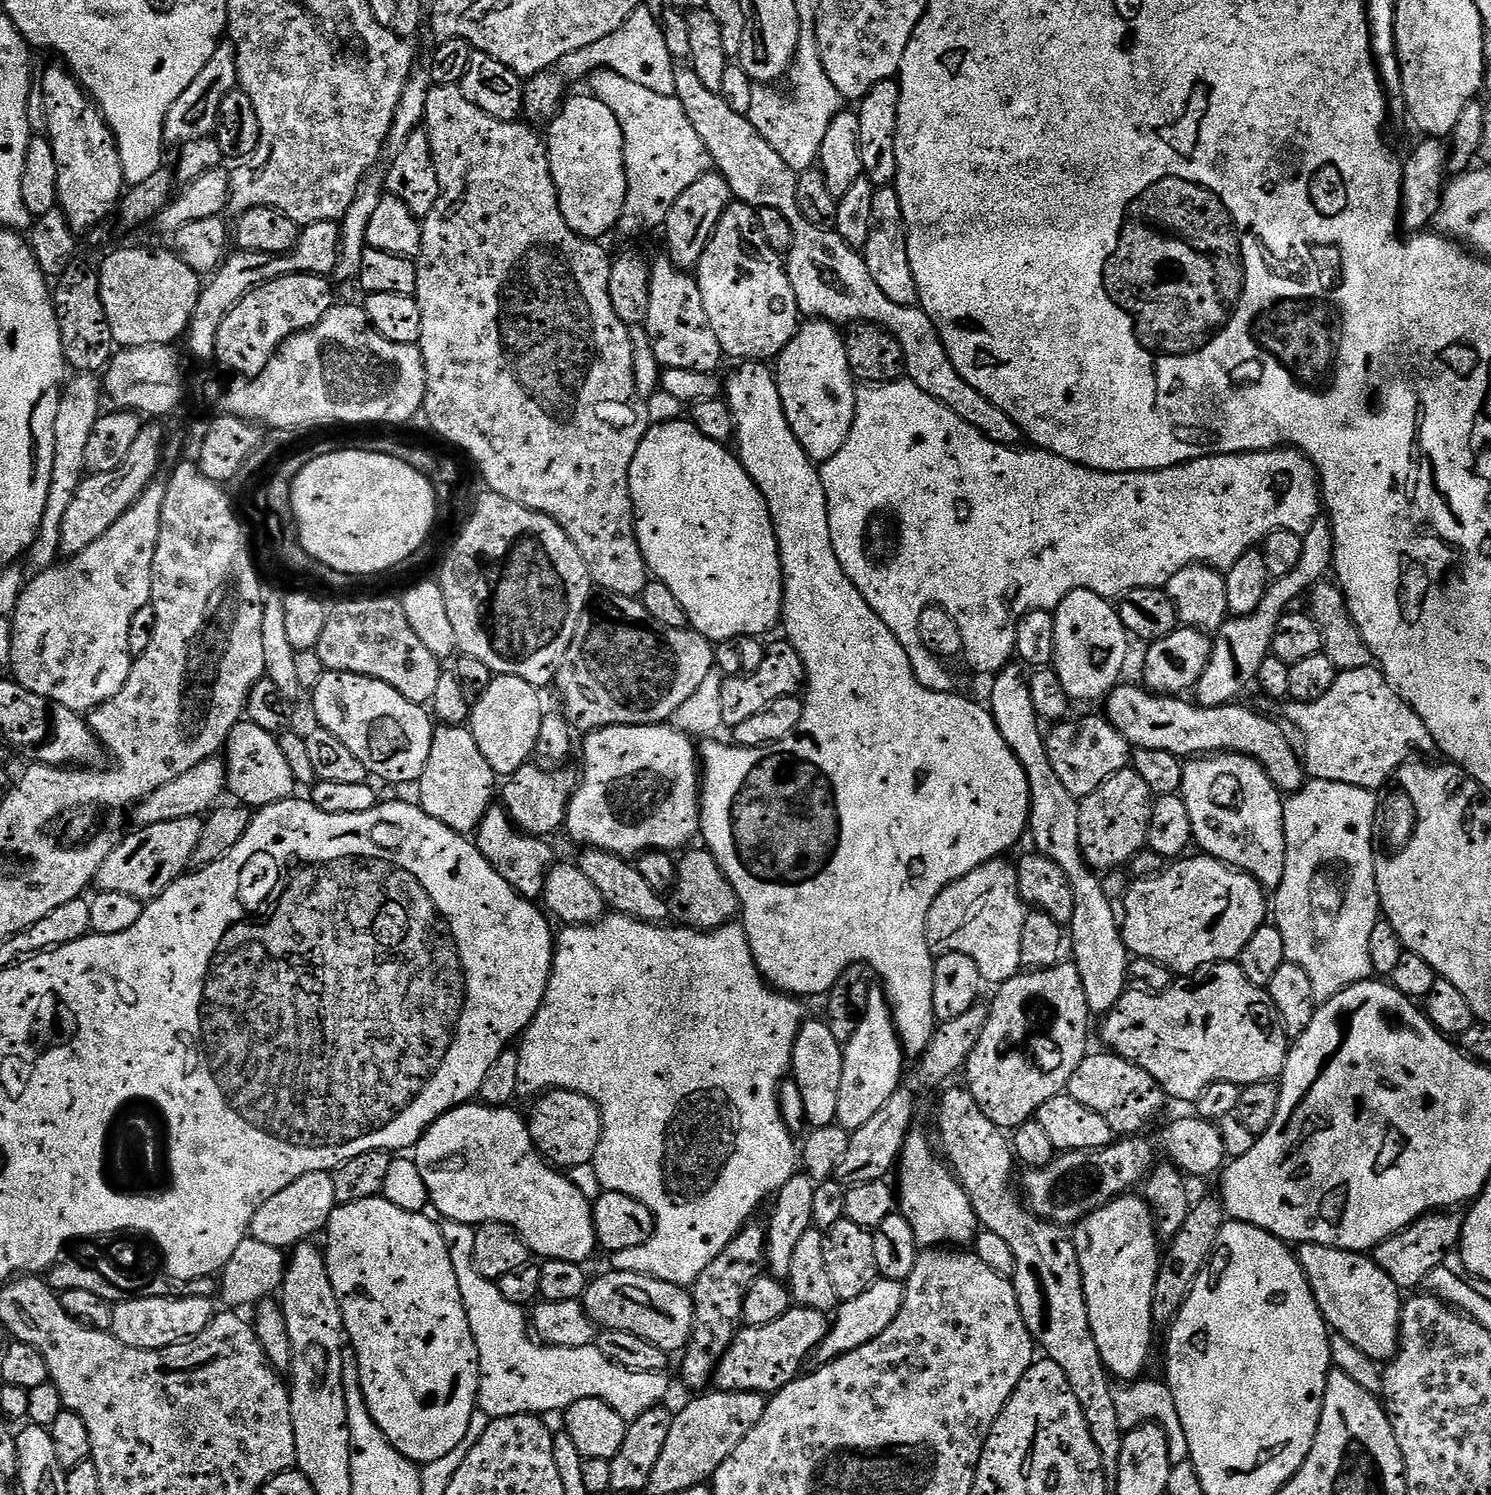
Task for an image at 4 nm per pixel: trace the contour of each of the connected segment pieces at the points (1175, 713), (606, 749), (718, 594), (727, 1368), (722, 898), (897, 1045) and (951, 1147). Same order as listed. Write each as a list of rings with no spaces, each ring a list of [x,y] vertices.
[[[1117,684],[1102,704],[1103,715],[1132,743],[1133,749],[1170,750],[1170,754],[1181,758],[1236,752],[1257,760],[1281,793],[1291,794],[1304,787],[1306,769],[1302,756],[1288,741],[1283,723],[1275,724],[1270,717],[1247,708],[1244,702],[1204,708],[1191,699],[1153,694],[1137,684]]]
[[[671,723],[662,724],[639,724],[638,726],[610,726],[609,728],[597,728],[585,735],[584,740],[584,773],[578,776],[576,792],[568,803],[568,818],[566,821],[566,832],[584,848],[597,848],[613,852],[616,856],[625,858],[639,858],[646,852],[657,850],[677,850],[691,845],[692,840],[697,839],[701,831],[700,806],[702,803],[702,765],[698,759],[698,748],[693,737],[685,732],[680,732],[672,727]]]
[[[684,418],[684,420],[668,420],[665,424],[653,423],[649,427],[648,432],[644,436],[643,442],[638,446],[638,454],[634,454],[634,462],[630,462],[630,498],[632,499],[632,509],[636,512],[636,537],[640,543],[640,549],[644,555],[644,561],[648,564],[648,571],[655,579],[665,583],[666,586],[674,592],[674,596],[678,598],[678,602],[682,604],[682,609],[688,615],[688,623],[692,631],[702,634],[706,639],[719,642],[721,640],[733,640],[739,636],[759,636],[763,637],[764,632],[768,632],[772,627],[779,625],[782,620],[782,613],[784,611],[784,572],[780,569],[780,543],[776,541],[776,528],[772,525],[772,515],[768,509],[766,498],[761,494],[760,488],[750,478],[750,474],[744,469],[740,462],[740,457],[735,451],[727,452],[729,449],[723,444],[714,442],[710,438],[706,438],[706,434],[702,434],[702,430],[698,430],[692,424],[691,419]]]
[[[793,1306],[778,1322],[757,1328],[741,1327],[730,1350],[716,1367],[714,1384],[722,1392],[781,1392],[789,1382],[801,1375],[804,1363],[826,1338],[830,1320],[825,1313],[813,1308]]]
[[[689,847],[683,853],[685,856],[679,857],[676,865],[676,884],[667,897],[668,911],[677,925],[712,932],[724,924],[733,923],[741,915],[740,899],[707,847],[696,847]]]
[[[883,987],[870,988],[860,1025],[854,1036],[843,1045],[843,1050],[842,1087],[838,1090],[836,1123],[851,1134],[866,1126],[866,1122],[870,1122],[870,1118],[874,1118],[874,1114],[882,1110],[888,1099],[902,1087],[902,1081],[906,1076],[906,1053],[900,1042],[900,1035],[896,1032],[893,1005]]]
[[[967,1087],[951,1088],[941,1098],[940,1113],[936,1116],[936,1128],[940,1131],[939,1147],[956,1173],[956,1179],[966,1190],[977,1221],[1010,1246],[1016,1263],[1010,1279],[1018,1298],[1022,1322],[1026,1322],[1043,1355],[1053,1360],[1062,1374],[1066,1374],[1066,1382],[1070,1382],[1070,1390],[1074,1390],[1074,1398],[1078,1398],[1078,1406],[1082,1406],[1086,1414],[1086,1426],[1090,1426],[1090,1438],[1094,1438],[1094,1446],[1098,1446],[1104,1471],[1115,1473],[1116,1463],[1122,1454],[1124,1431],[1122,1426],[1118,1426],[1113,1381],[1104,1367],[1102,1354],[1098,1354],[1098,1342],[1094,1342],[1076,1241],[1069,1233],[1068,1236],[1064,1233],[1067,1231],[1061,1225],[1041,1220],[1026,1207],[1021,1197],[1020,1200],[1016,1197],[1012,1189],[1012,1171],[1018,1168],[1018,1161],[1005,1129],[982,1114],[982,1106],[978,1106],[974,1094]]]

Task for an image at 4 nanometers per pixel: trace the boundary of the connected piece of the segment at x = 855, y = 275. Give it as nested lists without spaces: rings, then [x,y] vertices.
[[[691,66],[677,67],[676,73],[680,75],[680,90],[676,93],[675,99],[684,96],[682,106],[686,110],[686,118],[690,118],[694,130],[698,130],[698,136],[706,142],[706,148],[712,155],[715,171],[726,177],[733,197],[739,203],[751,204],[757,210],[762,208],[782,210],[782,214],[786,214],[786,218],[790,218],[790,226],[794,226],[796,237],[794,238],[794,246],[786,254],[786,267],[790,286],[796,291],[797,309],[803,315],[805,312],[805,317],[819,318],[837,326],[852,326],[857,322],[867,322],[888,329],[888,333],[898,341],[904,351],[907,379],[922,390],[926,390],[926,394],[930,394],[930,398],[934,398],[945,404],[950,410],[954,410],[958,414],[958,418],[970,422],[970,426],[977,428],[983,436],[990,438],[995,444],[1019,445],[1022,433],[1018,425],[1006,413],[998,410],[998,406],[994,406],[994,402],[990,402],[981,392],[974,390],[974,386],[970,386],[970,382],[966,382],[962,378],[962,374],[958,374],[954,362],[950,362],[948,351],[945,350],[944,343],[940,340],[934,322],[930,322],[926,313],[918,306],[911,308],[890,302],[890,298],[886,298],[886,294],[882,294],[878,282],[874,282],[874,277],[870,274],[863,255],[857,249],[851,248],[831,227],[823,224],[811,224],[804,217],[796,197],[798,190],[797,172],[790,166],[786,166],[786,162],[782,162],[782,154],[778,154],[778,150],[774,150],[774,146],[758,130],[754,130],[754,126],[747,116],[732,110],[721,93],[706,90],[702,78],[698,78],[698,74]]]

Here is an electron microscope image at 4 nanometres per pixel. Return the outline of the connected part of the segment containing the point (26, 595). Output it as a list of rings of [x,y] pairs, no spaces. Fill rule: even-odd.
[[[154,482],[142,498],[138,498],[138,502],[134,502],[134,506],[130,506],[130,510],[98,538],[98,542],[64,562],[68,564],[61,563],[25,583],[18,606],[10,617],[10,667],[17,684],[34,694],[42,694],[42,698],[50,698],[50,702],[62,702],[62,706],[70,706],[70,710],[81,714],[91,713],[93,708],[99,708],[126,686],[134,659],[130,650],[130,622],[134,622],[134,614],[138,614],[142,606],[152,603],[154,554],[158,550],[165,498],[165,485]]]

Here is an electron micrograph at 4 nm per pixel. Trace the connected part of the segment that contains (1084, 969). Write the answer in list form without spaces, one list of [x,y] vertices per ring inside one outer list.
[[[1016,662],[1008,663],[1000,672],[995,673],[992,684],[992,704],[990,711],[998,726],[998,734],[1006,738],[1006,746],[1018,758],[1022,770],[1028,775],[1028,785],[1032,795],[1032,809],[1028,815],[1030,840],[1036,843],[1039,855],[1058,862],[1070,878],[1072,887],[1072,923],[1070,925],[1070,956],[1078,974],[1082,978],[1082,990],[1086,990],[1089,1013],[1107,1014],[1122,998],[1129,987],[1128,966],[1130,953],[1124,945],[1124,933],[1118,912],[1112,909],[1113,901],[1106,894],[1104,881],[1086,862],[1080,845],[1078,814],[1080,800],[1062,786],[1054,765],[1050,762],[1048,742],[1045,733],[1040,733],[1042,721],[1034,710],[1030,698],[1028,676]]]

